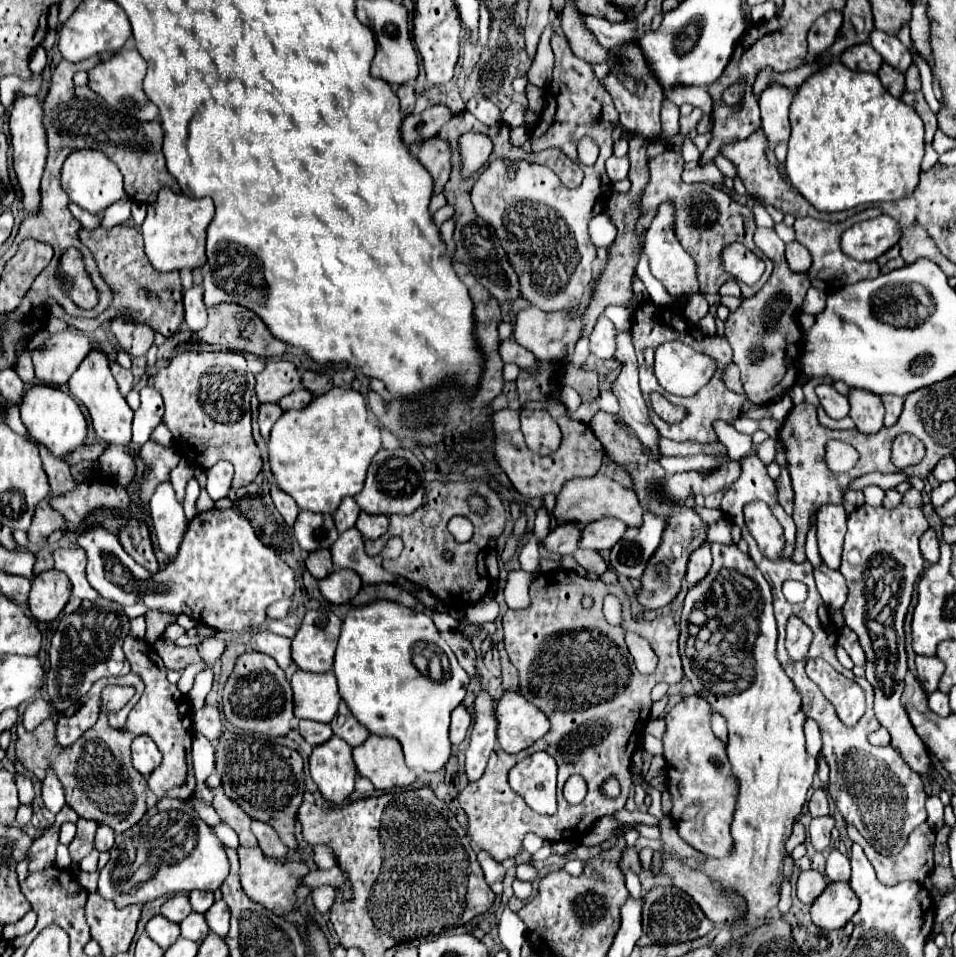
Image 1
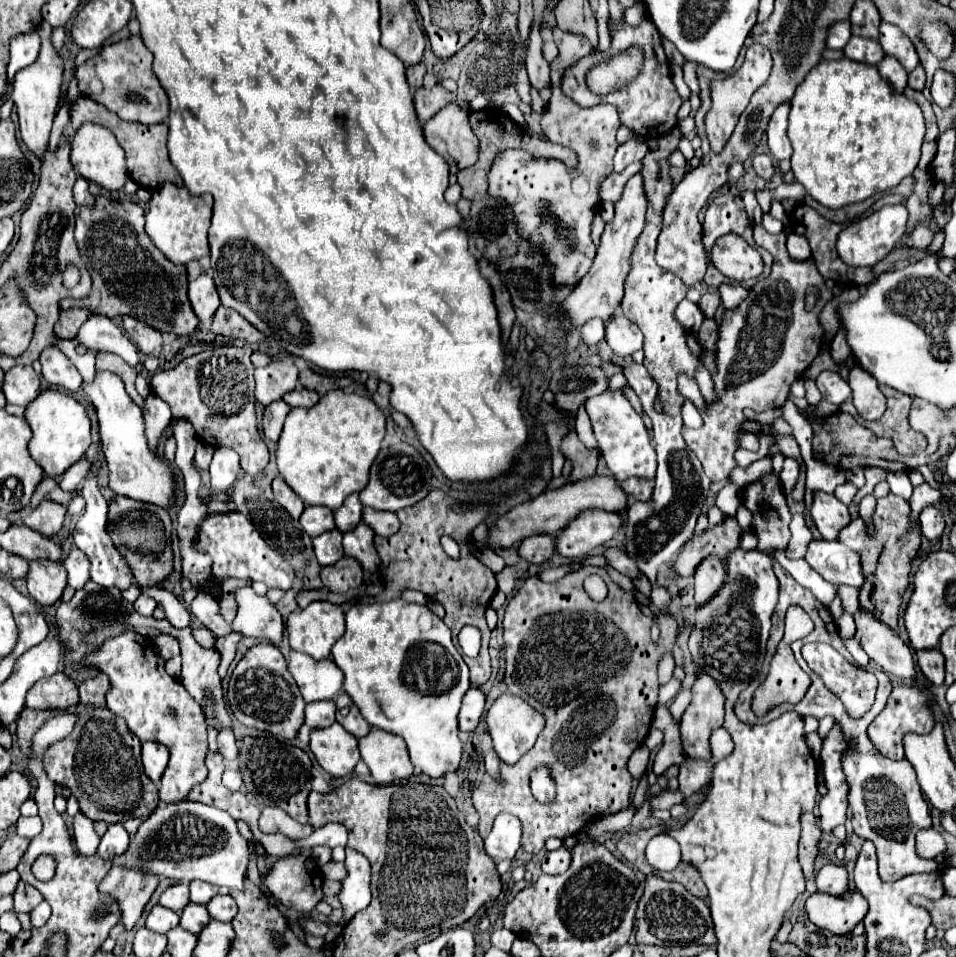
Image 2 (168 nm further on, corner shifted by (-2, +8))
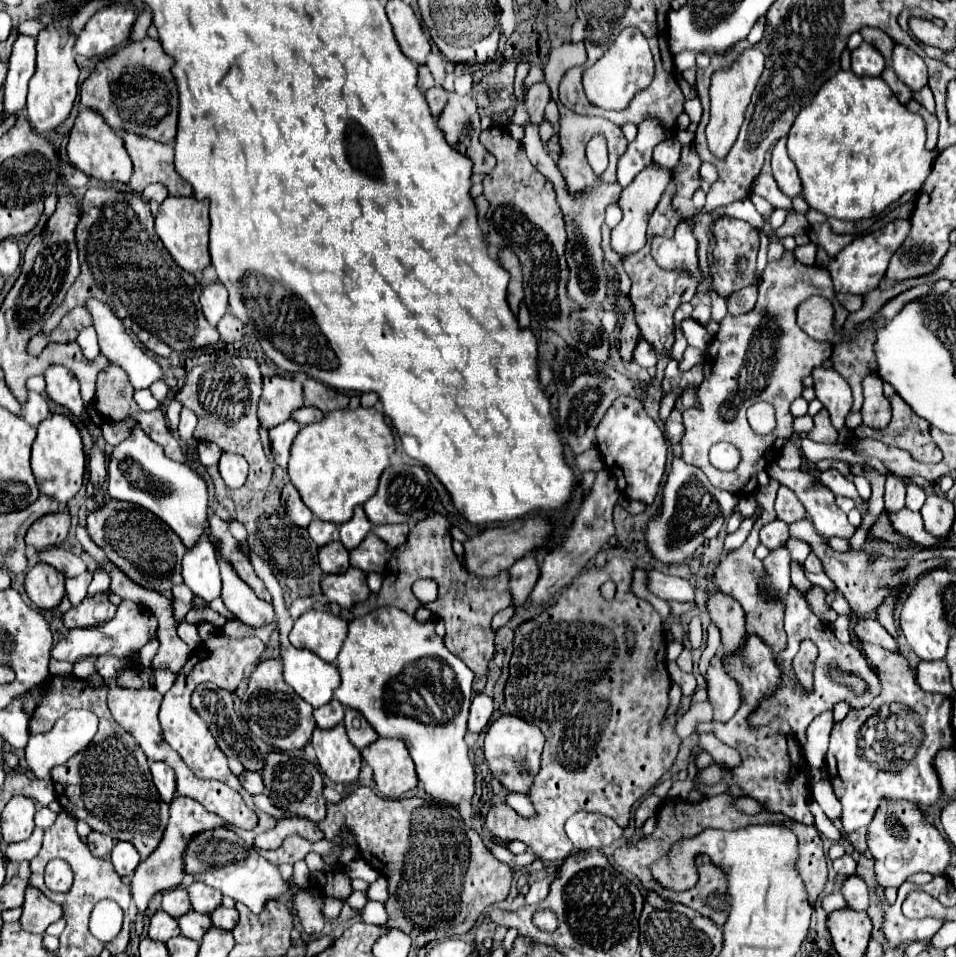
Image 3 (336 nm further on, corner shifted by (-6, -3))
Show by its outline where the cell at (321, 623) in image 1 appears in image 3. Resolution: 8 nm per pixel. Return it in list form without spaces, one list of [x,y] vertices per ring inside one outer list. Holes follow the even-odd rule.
[[[308,610],[294,622],[288,638],[292,646],[306,648],[324,662],[334,662],[346,640],[346,630],[346,620],[336,618],[324,610]]]

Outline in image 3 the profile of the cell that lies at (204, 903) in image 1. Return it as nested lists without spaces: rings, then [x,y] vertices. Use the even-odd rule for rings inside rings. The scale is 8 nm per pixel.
[[[200,882],[190,884],[188,886],[188,894],[190,894],[192,910],[200,912],[200,914],[210,914],[210,912],[214,912],[222,904],[220,890],[212,890],[210,886],[200,884]]]

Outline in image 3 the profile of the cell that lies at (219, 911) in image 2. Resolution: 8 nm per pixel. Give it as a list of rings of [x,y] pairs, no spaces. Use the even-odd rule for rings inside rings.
[[[218,906],[212,914],[212,924],[224,930],[232,930],[236,926],[236,918],[238,918],[238,910],[236,908],[226,908],[226,906]]]

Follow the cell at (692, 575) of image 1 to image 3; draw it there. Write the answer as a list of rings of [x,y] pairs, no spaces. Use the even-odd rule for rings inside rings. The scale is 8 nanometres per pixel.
[[[714,592],[714,594],[708,594],[706,608],[710,612],[710,622],[718,626],[722,634],[724,650],[726,652],[738,650],[746,638],[744,610],[740,608],[740,604],[724,592]]]

